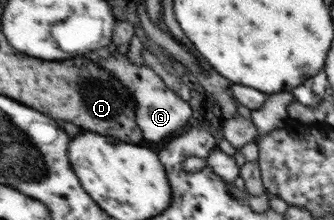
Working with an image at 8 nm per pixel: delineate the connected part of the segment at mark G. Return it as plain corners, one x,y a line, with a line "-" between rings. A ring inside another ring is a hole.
114,55
110,59
100,59
98,65
112,71
114,77
118,77
119,83
124,84
126,91
134,93
134,101
138,105
136,109
136,124
142,130
142,136
148,141
168,141
168,139
187,129
192,116
192,109
188,101
184,101
173,90
170,90
162,78
146,65
130,63
122,55

